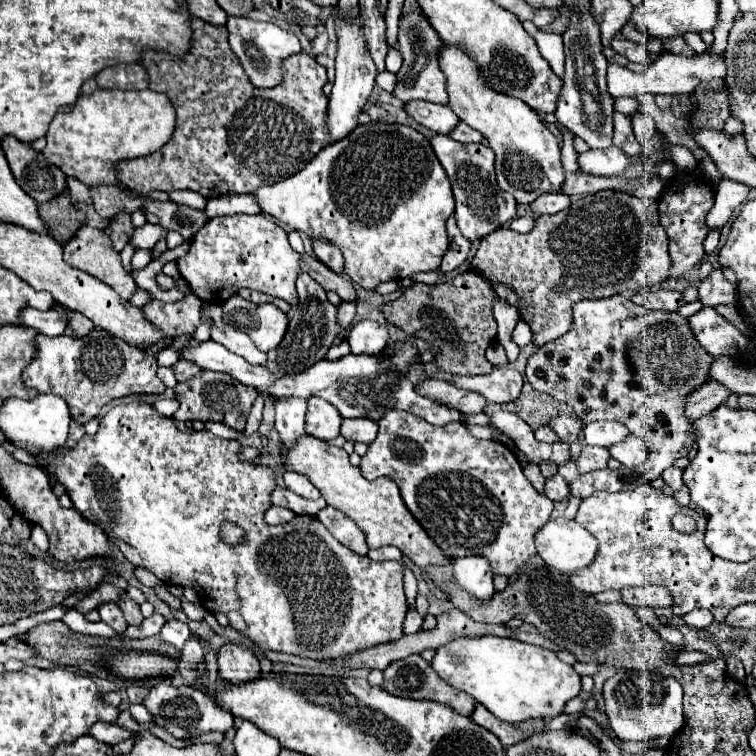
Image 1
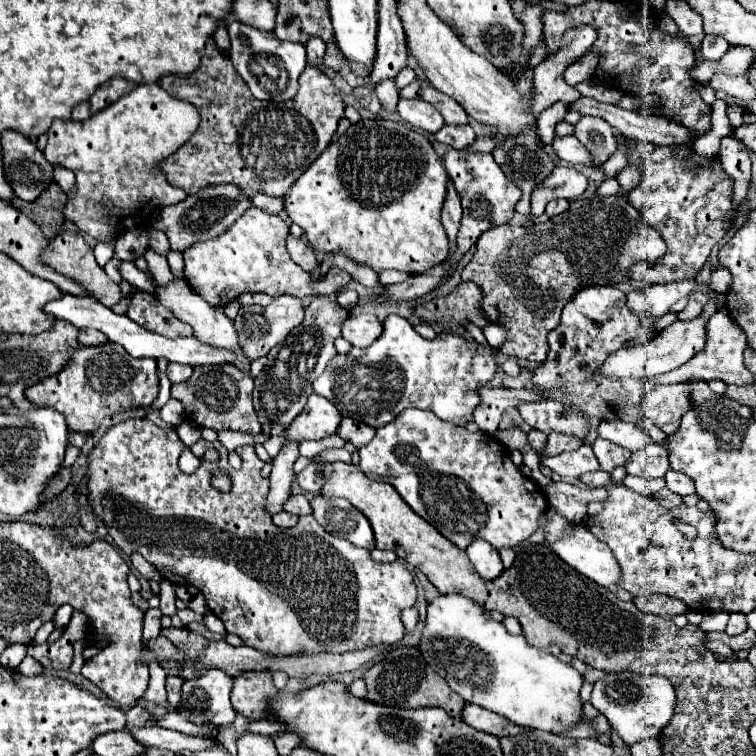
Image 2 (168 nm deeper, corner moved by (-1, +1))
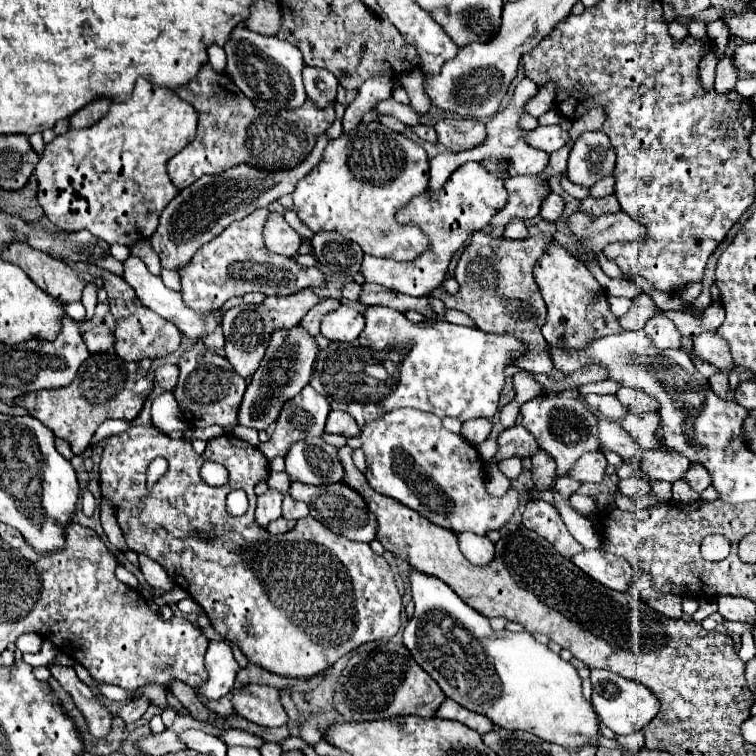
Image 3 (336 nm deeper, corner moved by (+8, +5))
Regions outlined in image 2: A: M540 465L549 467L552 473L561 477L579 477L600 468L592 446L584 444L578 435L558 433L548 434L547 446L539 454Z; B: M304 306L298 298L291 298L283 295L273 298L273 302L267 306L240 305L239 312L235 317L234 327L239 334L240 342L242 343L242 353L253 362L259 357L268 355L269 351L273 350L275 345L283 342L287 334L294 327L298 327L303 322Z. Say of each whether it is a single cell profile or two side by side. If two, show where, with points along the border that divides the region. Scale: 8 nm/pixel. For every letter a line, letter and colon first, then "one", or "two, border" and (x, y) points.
A: two, border (583, 444), (574, 450), (562, 450), (556, 454), (543, 453)
B: one

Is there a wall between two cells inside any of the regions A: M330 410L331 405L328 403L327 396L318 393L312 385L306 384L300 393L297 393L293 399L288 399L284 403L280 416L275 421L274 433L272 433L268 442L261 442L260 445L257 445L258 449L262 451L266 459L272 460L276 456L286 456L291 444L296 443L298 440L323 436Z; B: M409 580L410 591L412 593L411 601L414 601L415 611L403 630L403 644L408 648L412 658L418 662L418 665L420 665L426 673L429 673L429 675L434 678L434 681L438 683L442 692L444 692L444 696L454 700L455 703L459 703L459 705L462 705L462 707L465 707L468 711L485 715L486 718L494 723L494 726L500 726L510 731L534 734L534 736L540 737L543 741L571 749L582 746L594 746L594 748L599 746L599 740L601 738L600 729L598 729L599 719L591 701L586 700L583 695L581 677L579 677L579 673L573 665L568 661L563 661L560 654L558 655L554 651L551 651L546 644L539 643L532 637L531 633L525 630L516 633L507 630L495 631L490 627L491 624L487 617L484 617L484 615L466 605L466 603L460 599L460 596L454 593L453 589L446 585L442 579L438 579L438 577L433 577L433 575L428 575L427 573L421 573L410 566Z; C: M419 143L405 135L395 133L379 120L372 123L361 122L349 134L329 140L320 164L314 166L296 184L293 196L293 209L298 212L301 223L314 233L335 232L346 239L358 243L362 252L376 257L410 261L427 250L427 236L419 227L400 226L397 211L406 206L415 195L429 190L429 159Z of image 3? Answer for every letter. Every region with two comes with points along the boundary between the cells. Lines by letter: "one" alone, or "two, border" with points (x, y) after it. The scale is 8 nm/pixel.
A: one
B: one
C: one

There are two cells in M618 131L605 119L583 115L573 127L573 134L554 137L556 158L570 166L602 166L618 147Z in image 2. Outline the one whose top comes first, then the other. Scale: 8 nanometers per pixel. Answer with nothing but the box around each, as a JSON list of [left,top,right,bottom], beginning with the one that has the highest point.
[[573,115,618,166],[552,134,597,167]]

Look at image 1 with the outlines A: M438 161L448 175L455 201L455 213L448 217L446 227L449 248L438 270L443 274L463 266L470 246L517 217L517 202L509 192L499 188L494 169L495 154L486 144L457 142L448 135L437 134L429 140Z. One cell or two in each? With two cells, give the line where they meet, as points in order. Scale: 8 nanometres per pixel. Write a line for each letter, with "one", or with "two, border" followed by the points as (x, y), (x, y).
A: two, border (455, 213), (455, 222), (459, 231), (471, 242)

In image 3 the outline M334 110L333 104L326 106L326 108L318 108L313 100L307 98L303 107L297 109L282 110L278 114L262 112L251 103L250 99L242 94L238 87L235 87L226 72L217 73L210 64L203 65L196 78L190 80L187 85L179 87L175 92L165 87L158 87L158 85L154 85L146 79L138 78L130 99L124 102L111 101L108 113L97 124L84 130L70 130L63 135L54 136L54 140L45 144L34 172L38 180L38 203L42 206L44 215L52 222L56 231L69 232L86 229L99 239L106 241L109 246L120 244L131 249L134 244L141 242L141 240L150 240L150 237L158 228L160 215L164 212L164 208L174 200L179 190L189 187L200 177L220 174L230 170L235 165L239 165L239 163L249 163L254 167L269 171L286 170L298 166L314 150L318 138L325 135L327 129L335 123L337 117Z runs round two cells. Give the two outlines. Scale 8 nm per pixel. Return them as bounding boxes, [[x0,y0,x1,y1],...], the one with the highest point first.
[[167,64,337,190],[35,78,198,249]]

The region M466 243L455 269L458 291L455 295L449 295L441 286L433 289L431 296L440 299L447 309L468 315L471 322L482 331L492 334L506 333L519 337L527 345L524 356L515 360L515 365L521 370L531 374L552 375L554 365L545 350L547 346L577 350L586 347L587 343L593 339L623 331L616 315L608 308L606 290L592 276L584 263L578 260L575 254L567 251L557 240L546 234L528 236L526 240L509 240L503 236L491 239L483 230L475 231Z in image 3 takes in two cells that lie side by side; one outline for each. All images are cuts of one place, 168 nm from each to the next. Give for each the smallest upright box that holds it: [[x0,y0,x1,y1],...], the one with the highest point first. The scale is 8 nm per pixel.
[[431,230,554,375],[533,238,623,350]]

